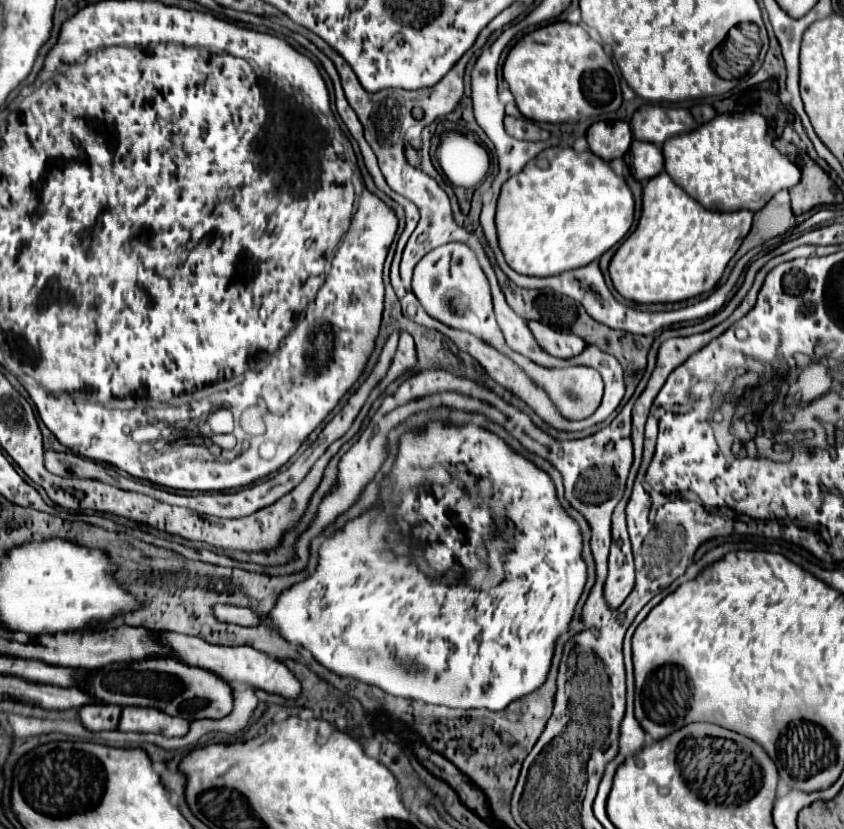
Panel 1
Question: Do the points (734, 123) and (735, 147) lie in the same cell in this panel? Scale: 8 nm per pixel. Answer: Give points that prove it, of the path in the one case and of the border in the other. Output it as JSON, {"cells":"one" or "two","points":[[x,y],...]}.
{"cells":"one","points":[[732,129],[725,138]]}

